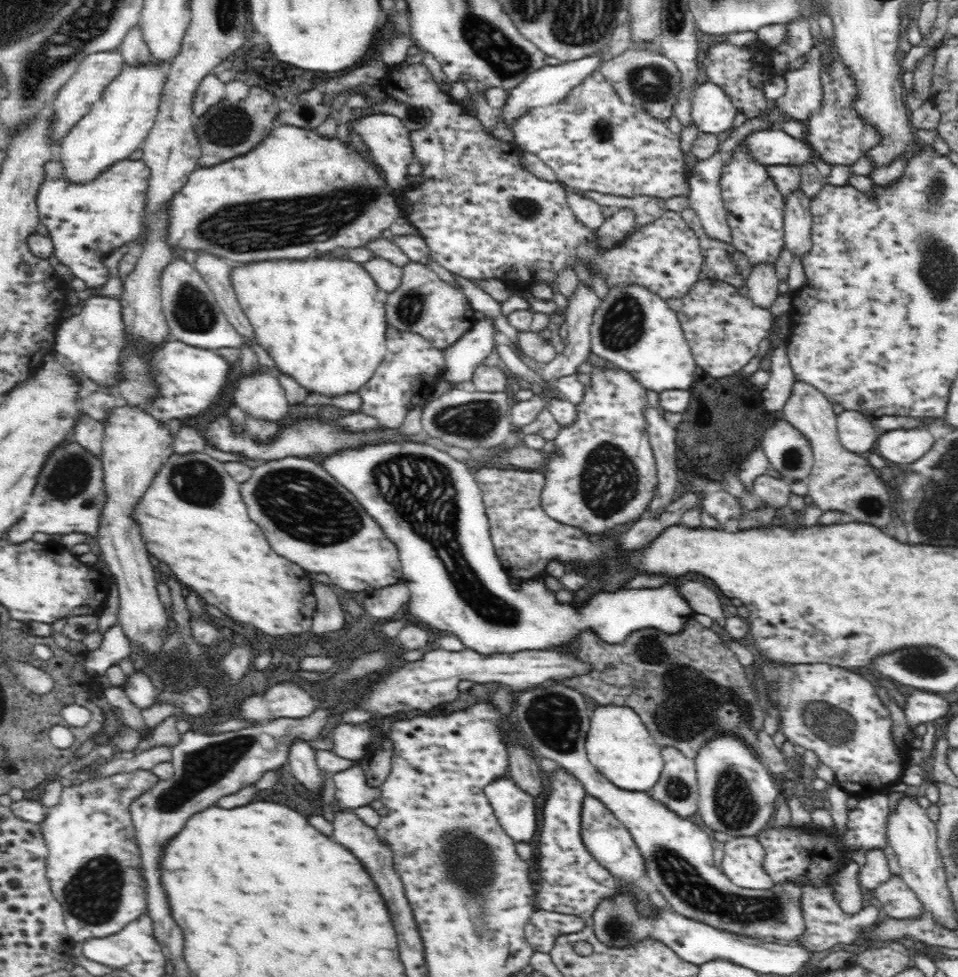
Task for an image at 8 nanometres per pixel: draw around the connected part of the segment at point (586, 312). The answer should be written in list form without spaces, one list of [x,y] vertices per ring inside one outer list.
[[[580,280],[578,286],[572,290],[572,294],[567,298],[568,304],[565,308],[565,314],[567,316],[567,329],[569,343],[565,345],[565,351],[559,355],[552,362],[544,363],[542,370],[540,371],[542,376],[553,385],[557,378],[568,376],[576,373],[576,367],[587,360],[586,356],[591,352],[592,338],[590,336],[590,325],[593,324],[593,319],[596,310],[601,305],[601,298],[596,294],[596,290],[593,286],[589,286]]]

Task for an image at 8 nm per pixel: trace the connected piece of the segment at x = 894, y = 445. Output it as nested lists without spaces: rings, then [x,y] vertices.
[[[926,428],[890,430],[878,437],[876,450],[879,450],[883,459],[904,467],[920,460],[920,457],[930,450],[934,441]]]

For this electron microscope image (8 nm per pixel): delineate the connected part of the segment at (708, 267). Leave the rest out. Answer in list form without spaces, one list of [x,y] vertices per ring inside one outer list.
[[[692,208],[680,211],[680,216],[699,238],[706,275],[710,279],[726,282],[736,288],[745,286],[752,270],[748,258],[738,252],[732,242],[720,242],[718,239],[709,238]]]

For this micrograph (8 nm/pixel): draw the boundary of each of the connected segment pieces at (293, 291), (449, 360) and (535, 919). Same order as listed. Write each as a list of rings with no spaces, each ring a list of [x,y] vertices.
[[[322,258],[322,260],[304,260],[304,262],[260,262],[260,264],[248,264],[246,268],[236,268],[232,272],[232,283],[236,294],[238,294],[238,302],[242,310],[246,312],[246,317],[252,324],[254,339],[257,346],[266,352],[275,362],[274,367],[281,373],[293,378],[300,387],[306,390],[310,395],[323,396],[324,398],[340,399],[341,397],[359,393],[359,391],[370,382],[370,378],[376,374],[376,368],[380,366],[384,360],[387,346],[385,336],[387,334],[388,323],[386,319],[385,305],[376,299],[378,287],[376,282],[371,278],[371,274],[360,268],[356,262],[338,262],[338,260],[330,260],[330,258]]]
[[[493,318],[479,320],[473,330],[464,334],[454,346],[444,350],[446,362],[442,379],[452,381],[455,386],[463,380],[470,380],[478,365],[495,355],[496,334]]]
[[[537,908],[526,924],[526,938],[534,952],[550,954],[560,936],[578,932],[584,925],[580,918],[567,918],[560,913]]]

